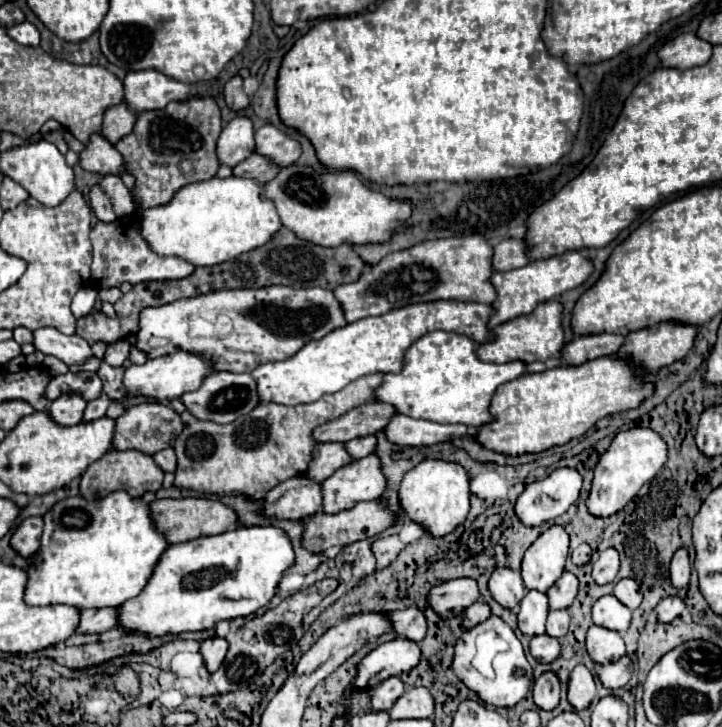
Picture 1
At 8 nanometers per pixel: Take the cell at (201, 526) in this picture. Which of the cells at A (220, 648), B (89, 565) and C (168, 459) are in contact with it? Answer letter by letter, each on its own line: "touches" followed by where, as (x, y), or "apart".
A: apart
B: touches (156, 527)
C: apart

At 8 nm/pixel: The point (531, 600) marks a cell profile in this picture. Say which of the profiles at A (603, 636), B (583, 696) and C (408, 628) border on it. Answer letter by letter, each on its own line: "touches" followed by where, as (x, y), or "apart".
A: apart
B: apart
C: apart

